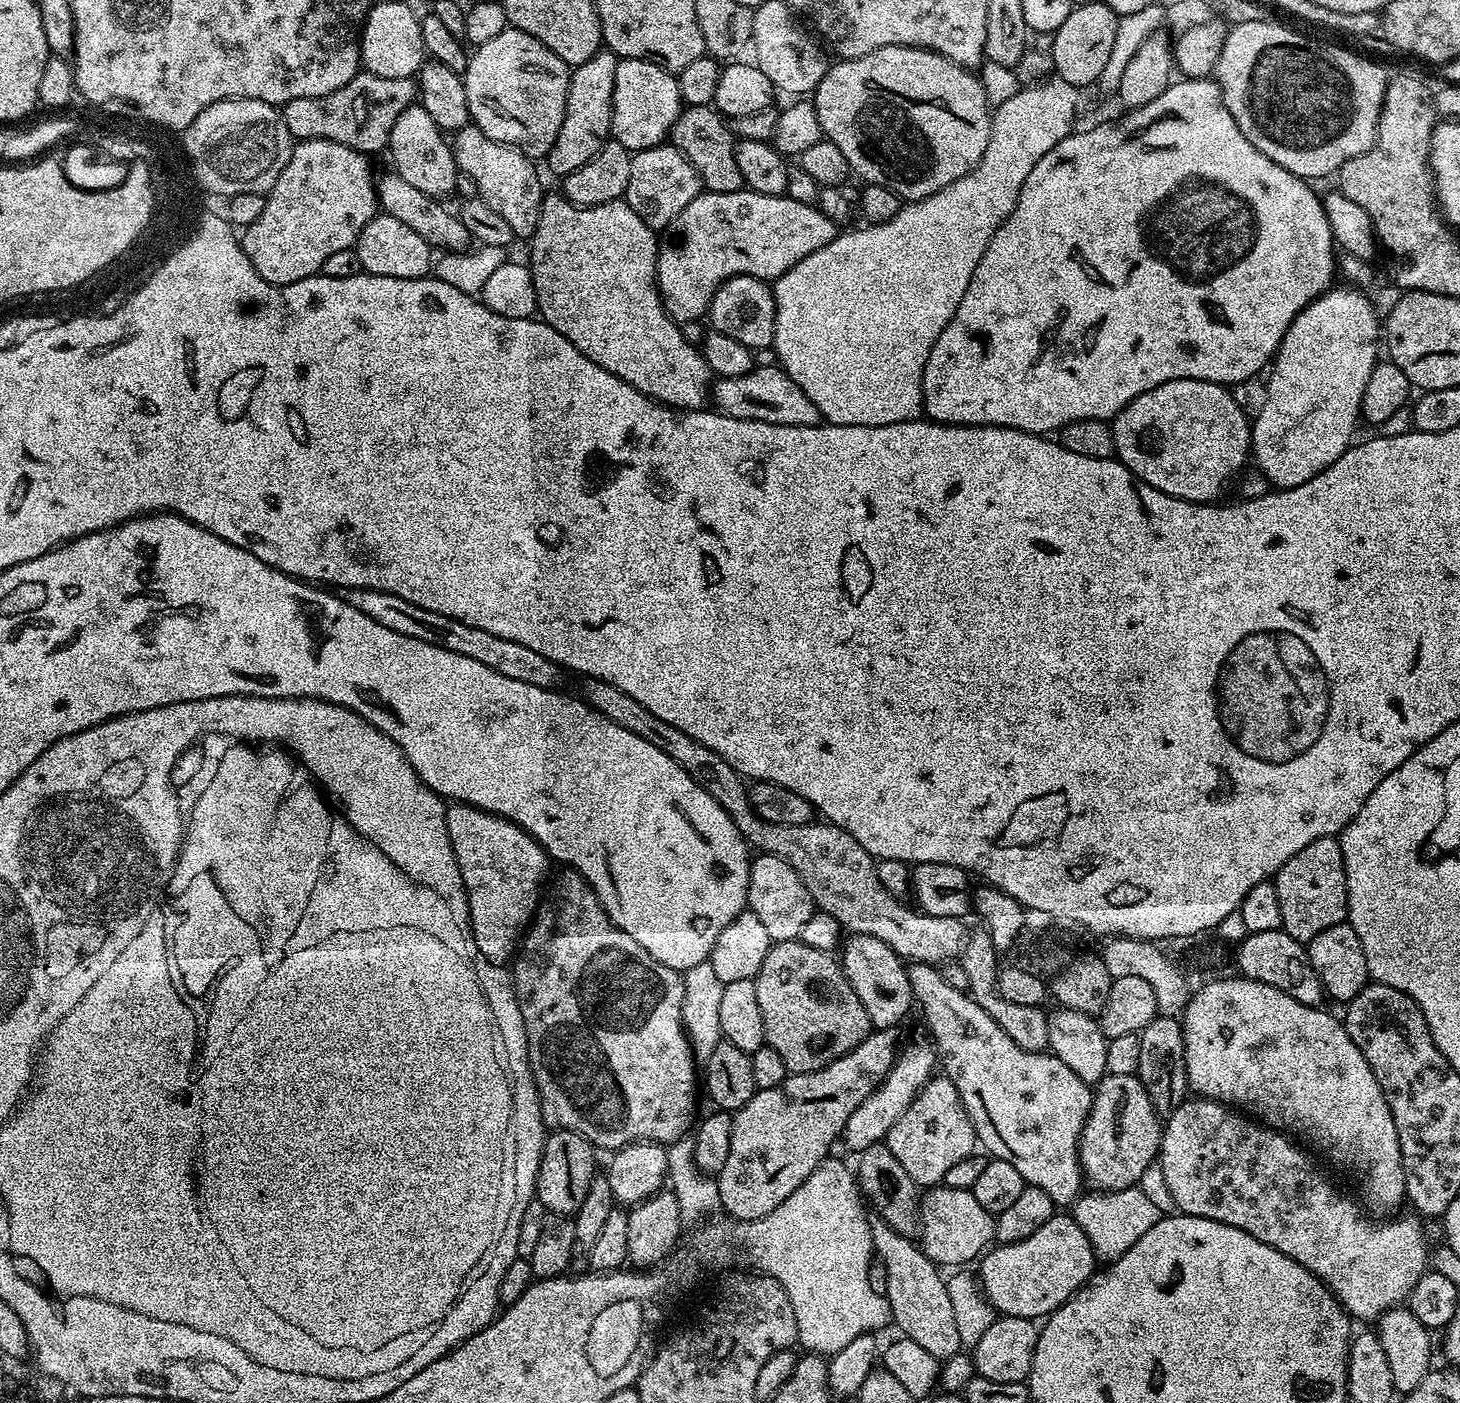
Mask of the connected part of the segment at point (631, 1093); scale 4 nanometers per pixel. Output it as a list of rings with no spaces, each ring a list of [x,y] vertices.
[[[571,870],[561,872],[564,873],[553,884],[551,881],[547,885],[540,903],[536,906],[536,914],[532,917],[526,935],[515,953],[516,965],[511,965],[510,968],[512,987],[516,993],[528,1039],[528,1065],[536,1083],[536,1093],[540,1096],[545,1129],[570,1130],[574,1134],[582,1134],[582,1138],[590,1141],[596,1150],[624,1148],[628,1144],[635,1144],[637,1140],[651,1140],[667,1146],[681,1139],[687,1133],[684,1131],[688,1127],[688,1131],[693,1127],[692,1111],[696,1108],[696,1088],[698,1092],[698,1060],[692,1051],[688,1033],[684,1031],[682,1018],[684,977],[670,966],[662,966],[662,962],[650,958],[650,954],[646,954],[646,950],[642,950],[642,946],[638,946],[638,942],[630,938],[630,934],[618,930],[618,926],[610,922],[591,886],[579,874]]]

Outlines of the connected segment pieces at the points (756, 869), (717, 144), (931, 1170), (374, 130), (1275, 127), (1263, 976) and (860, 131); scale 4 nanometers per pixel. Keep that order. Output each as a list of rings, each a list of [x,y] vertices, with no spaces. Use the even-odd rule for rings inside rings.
[[[757,855],[750,866],[750,882],[748,883],[747,911],[758,914],[766,934],[775,942],[778,940],[798,940],[802,934],[802,926],[812,917],[814,905],[810,898],[810,890],[802,886],[802,878],[782,862],[782,858]]]
[[[687,105],[674,122],[670,142],[694,166],[700,183],[709,192],[738,192],[744,188],[736,157],[737,137],[715,107]]]
[[[943,1074],[933,1075],[914,1102],[910,1102],[906,1114],[890,1126],[886,1143],[890,1154],[898,1158],[906,1174],[910,1174],[912,1181],[924,1190],[943,1182],[949,1170],[962,1162],[962,1158],[973,1155],[978,1148],[976,1131],[964,1103],[960,1101],[958,1090],[954,1082]]]
[[[361,70],[346,86],[330,94],[286,102],[282,105],[282,115],[293,141],[333,140],[365,154],[383,153],[398,114],[409,108],[417,96],[418,84],[413,78],[382,78]]]
[[[1263,18],[1228,28],[1214,79],[1220,85],[1226,110],[1230,110],[1234,122],[1238,122],[1238,130],[1246,134],[1249,142],[1262,150],[1266,158],[1290,170],[1290,174],[1317,182],[1331,172],[1332,175],[1339,173],[1347,160],[1366,154],[1366,150],[1376,143],[1380,111],[1390,76],[1384,73],[1382,65],[1348,48],[1311,40],[1284,24]]]
[[[1262,930],[1249,932],[1245,940],[1236,948],[1236,964],[1240,967],[1239,975],[1246,980],[1257,980],[1266,986],[1274,986],[1274,990],[1282,990],[1282,994],[1290,994],[1294,1002],[1313,1006],[1325,999],[1326,993],[1318,974],[1314,974],[1314,966],[1310,966],[1308,949],[1301,941],[1290,938],[1282,930]]]
[[[882,46],[853,60],[835,62],[814,91],[818,122],[822,122],[823,139],[842,150],[849,169],[857,172],[861,181],[886,186],[897,192],[901,201],[911,202],[962,178],[982,158],[990,141],[993,109],[975,71],[928,48],[910,46]]]

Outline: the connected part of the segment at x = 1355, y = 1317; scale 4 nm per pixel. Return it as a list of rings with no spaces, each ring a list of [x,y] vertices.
[[[1188,1098],[1163,1121],[1158,1162],[1166,1177],[1166,1187],[1183,1215],[1210,1218],[1246,1230],[1246,1234],[1258,1238],[1258,1242],[1274,1246],[1274,1250],[1315,1272],[1353,1321],[1379,1321],[1383,1312],[1399,1308],[1407,1301],[1414,1282],[1418,1282],[1429,1263],[1430,1244],[1424,1241],[1421,1217],[1397,1215],[1381,1219],[1384,1220],[1381,1224],[1367,1220],[1365,1209],[1343,1196],[1312,1165],[1311,1158],[1288,1140],[1291,1139],[1285,1133],[1217,1104],[1215,1100]]]

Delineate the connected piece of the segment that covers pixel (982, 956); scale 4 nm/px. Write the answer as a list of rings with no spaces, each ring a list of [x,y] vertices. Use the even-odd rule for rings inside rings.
[[[973,929],[964,943],[964,948],[960,953],[959,962],[966,975],[969,977],[970,986],[968,992],[998,1024],[1016,1045],[1027,1052],[1041,1052],[1048,1048],[1049,1024],[1047,1013],[1041,1007],[1020,1006],[1011,1003],[1008,999],[1002,998],[996,990],[997,978],[999,976],[1000,959],[999,953],[993,946],[987,929]]]

